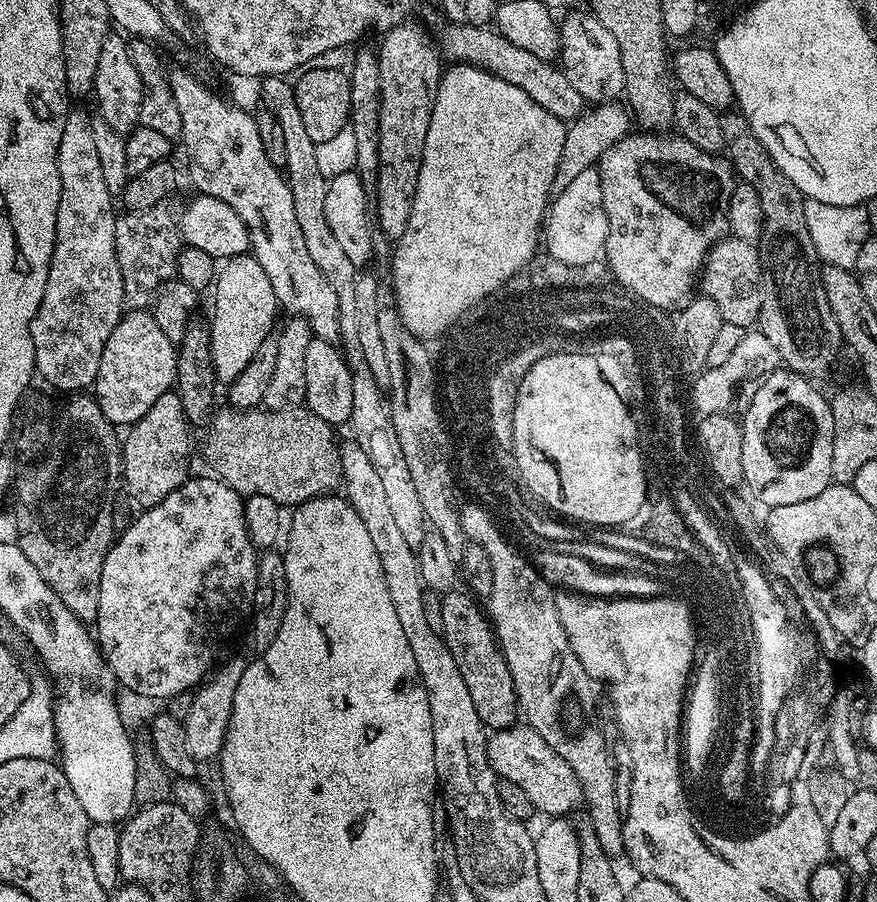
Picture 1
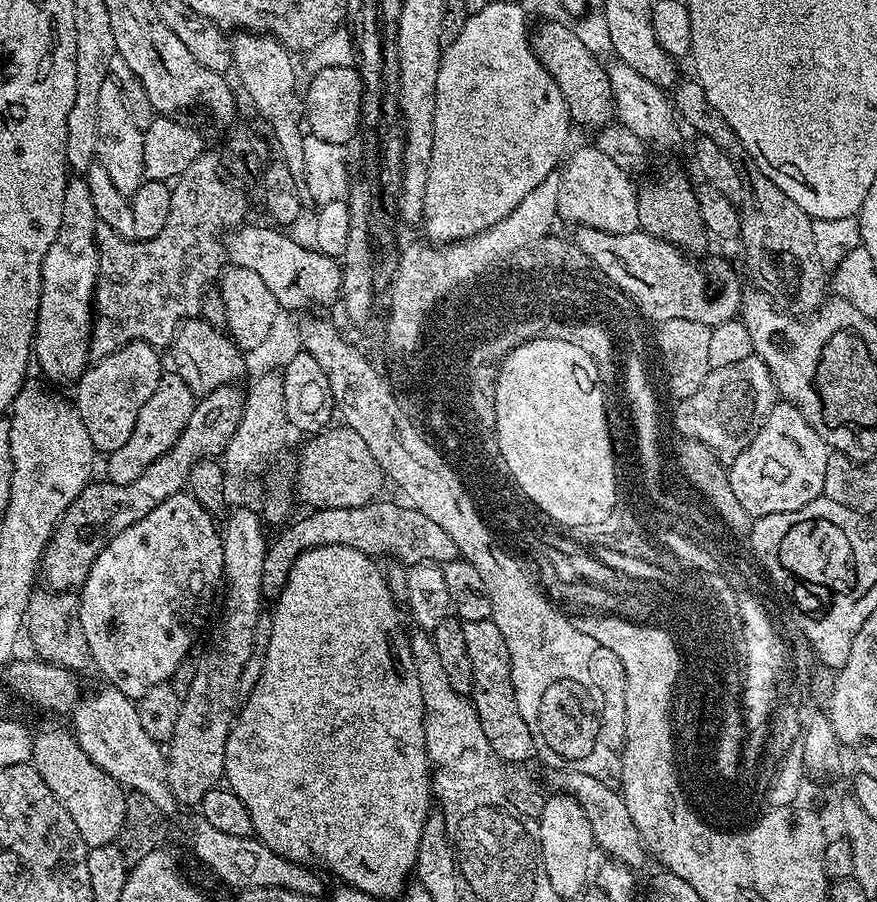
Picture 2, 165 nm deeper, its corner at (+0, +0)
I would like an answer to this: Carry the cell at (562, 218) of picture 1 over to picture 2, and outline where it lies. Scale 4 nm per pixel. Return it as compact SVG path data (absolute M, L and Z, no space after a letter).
M594 146L578 149L569 160L567 157L560 178L557 214L561 221L569 220L572 226L597 228L618 234L637 231L638 206L636 188L631 180L633 177L620 169L613 159L602 154L601 150Z

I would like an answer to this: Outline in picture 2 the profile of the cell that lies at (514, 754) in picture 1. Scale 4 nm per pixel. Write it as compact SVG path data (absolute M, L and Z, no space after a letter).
M555 771L552 774L553 789L561 790L577 800L578 806L586 814L590 822L592 839L604 852L609 852L615 863L623 864L625 868L639 870L646 861L646 849L638 834L638 826L634 826L634 818L630 818L630 810L626 810L623 795L616 788L598 782L598 778L590 778L590 774L578 774L577 771Z

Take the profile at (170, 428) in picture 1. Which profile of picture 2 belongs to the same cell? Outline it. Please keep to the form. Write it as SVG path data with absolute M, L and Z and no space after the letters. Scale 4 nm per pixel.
M175 370L165 371L160 377L158 390L154 390L146 406L138 410L138 422L134 422L134 431L130 434L130 438L126 438L125 444L118 446L118 450L107 453L107 483L134 482L134 478L138 478L138 474L142 474L142 470L146 470L150 462L158 462L158 458L162 458L162 454L166 454L166 450L170 450L174 442L178 442L186 422L190 422L190 414L194 410L197 399L190 386L182 382L182 378Z

